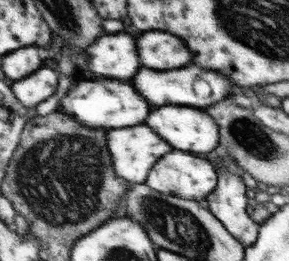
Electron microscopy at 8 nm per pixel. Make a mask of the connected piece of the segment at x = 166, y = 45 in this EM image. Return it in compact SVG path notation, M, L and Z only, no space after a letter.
M158 30L140 33L138 47L142 47L142 63L158 71L190 65L190 53L193 53L181 36Z

